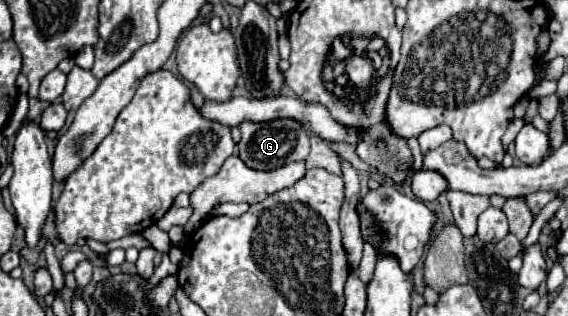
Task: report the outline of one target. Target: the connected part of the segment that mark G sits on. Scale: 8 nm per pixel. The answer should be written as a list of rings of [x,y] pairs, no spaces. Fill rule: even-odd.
[[[277,120],[265,122],[265,126],[257,126],[255,122],[243,122],[239,126],[243,138],[239,142],[239,158],[253,170],[275,170],[289,162],[305,160],[309,154],[309,130],[293,120]]]

